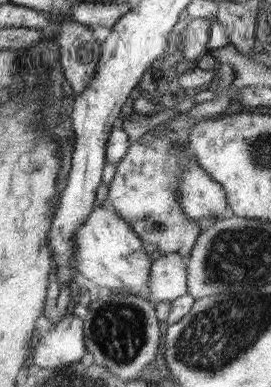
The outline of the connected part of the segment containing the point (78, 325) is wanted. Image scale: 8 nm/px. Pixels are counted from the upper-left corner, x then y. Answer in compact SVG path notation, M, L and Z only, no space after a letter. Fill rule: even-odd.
M69 312L57 323L52 323L52 327L49 329L45 337L41 337L41 340L37 340L31 358L33 358L33 364L35 364L35 366L51 369L79 362L81 358L83 358L85 350L83 320Z

